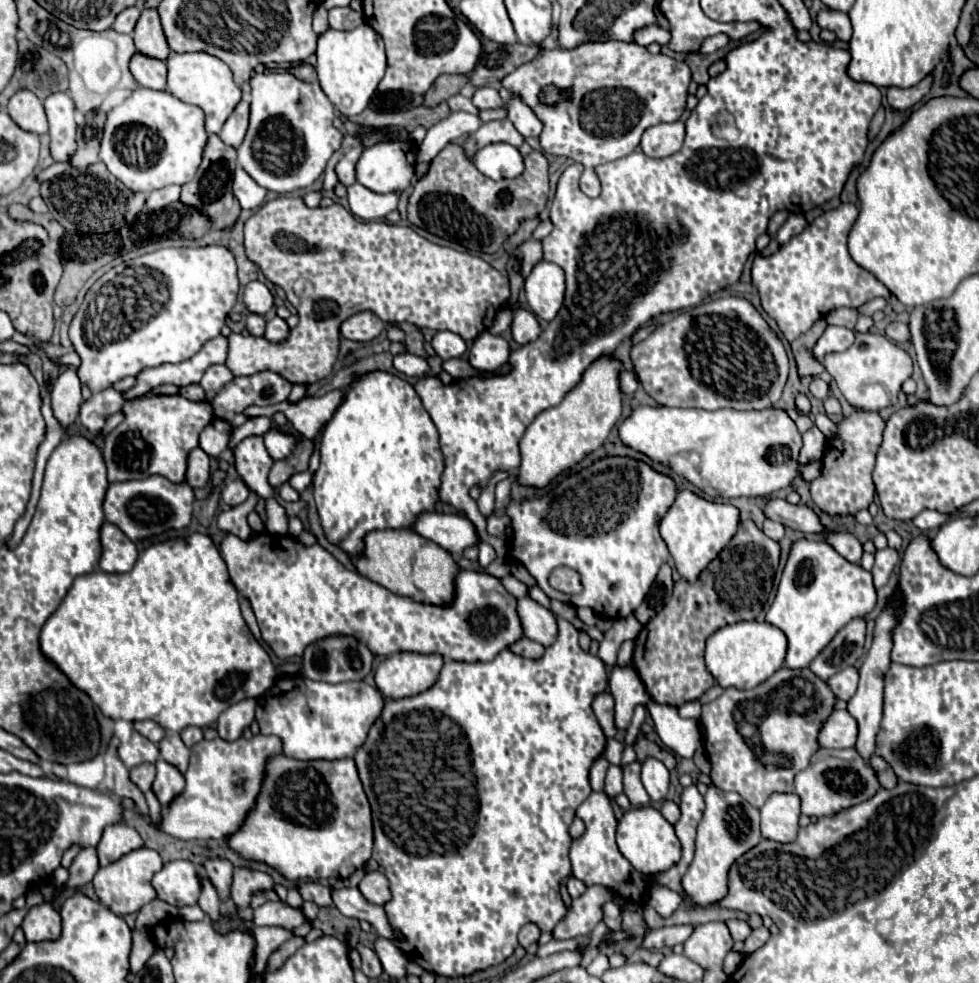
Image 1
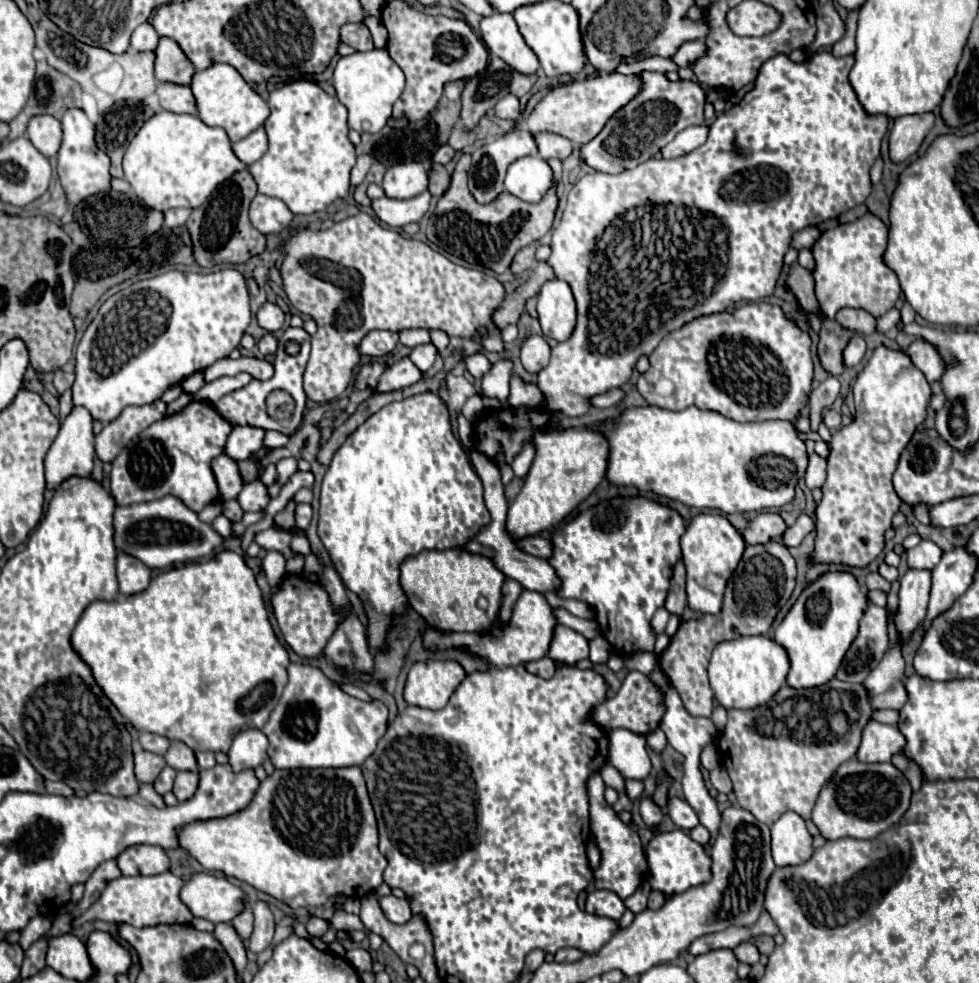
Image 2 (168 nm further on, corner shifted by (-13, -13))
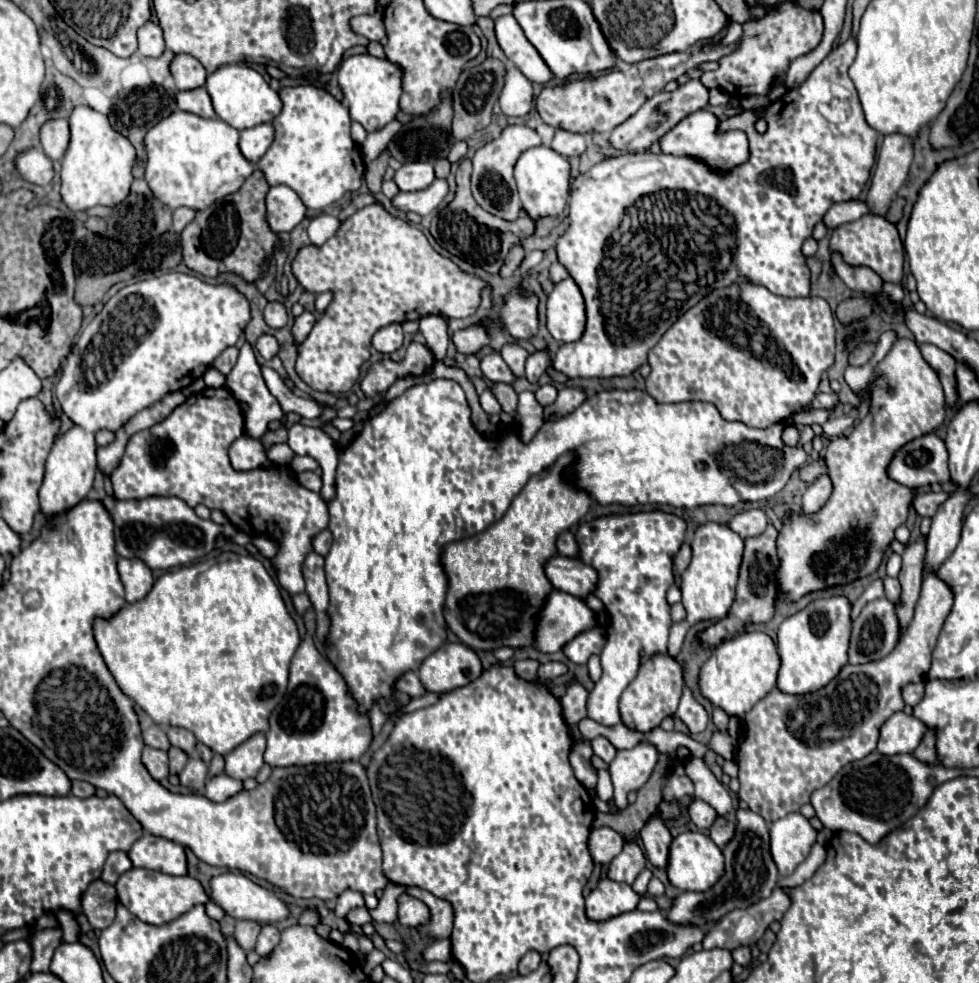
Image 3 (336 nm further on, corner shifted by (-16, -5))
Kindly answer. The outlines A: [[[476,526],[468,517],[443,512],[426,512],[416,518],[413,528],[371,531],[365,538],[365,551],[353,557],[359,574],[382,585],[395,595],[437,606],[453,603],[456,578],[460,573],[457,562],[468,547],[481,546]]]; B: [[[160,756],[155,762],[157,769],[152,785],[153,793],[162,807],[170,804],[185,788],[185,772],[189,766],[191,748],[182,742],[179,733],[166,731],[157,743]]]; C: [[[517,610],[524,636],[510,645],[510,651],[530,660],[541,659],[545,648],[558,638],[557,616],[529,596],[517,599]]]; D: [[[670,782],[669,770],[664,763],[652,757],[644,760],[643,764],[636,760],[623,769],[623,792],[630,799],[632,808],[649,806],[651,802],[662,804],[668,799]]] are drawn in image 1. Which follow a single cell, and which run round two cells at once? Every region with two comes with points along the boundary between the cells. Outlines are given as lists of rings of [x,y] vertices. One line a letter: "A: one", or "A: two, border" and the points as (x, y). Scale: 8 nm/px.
A: two, border (412, 529), (422, 536), (433, 540), (457, 559)
B: two, border (160, 756), (172, 764), (184, 774)
C: two, border (524, 636), (539, 642), (545, 647)
D: two, border (641, 764), (640, 780), (651, 801)

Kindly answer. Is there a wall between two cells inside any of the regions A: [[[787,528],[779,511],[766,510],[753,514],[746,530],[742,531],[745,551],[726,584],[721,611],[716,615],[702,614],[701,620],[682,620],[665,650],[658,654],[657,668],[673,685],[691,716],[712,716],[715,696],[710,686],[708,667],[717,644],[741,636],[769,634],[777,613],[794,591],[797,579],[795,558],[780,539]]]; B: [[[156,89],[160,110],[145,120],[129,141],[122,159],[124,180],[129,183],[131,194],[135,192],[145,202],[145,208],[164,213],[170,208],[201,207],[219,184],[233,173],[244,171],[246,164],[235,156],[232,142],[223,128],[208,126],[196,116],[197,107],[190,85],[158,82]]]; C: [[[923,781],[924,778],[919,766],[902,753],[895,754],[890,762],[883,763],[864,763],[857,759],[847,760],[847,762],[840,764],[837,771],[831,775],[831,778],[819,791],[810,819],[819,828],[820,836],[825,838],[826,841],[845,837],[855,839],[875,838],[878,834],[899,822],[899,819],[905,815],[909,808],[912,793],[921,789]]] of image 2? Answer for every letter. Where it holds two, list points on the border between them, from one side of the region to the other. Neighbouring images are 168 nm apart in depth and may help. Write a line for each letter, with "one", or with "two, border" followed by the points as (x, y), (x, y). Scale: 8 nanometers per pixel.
A: two, border (779, 539), (772, 538), (764, 543), (749, 543), (746, 545)
B: two, border (160, 109), (178, 113), (195, 115)
C: two, border (889, 763), (904, 776), (912, 792)

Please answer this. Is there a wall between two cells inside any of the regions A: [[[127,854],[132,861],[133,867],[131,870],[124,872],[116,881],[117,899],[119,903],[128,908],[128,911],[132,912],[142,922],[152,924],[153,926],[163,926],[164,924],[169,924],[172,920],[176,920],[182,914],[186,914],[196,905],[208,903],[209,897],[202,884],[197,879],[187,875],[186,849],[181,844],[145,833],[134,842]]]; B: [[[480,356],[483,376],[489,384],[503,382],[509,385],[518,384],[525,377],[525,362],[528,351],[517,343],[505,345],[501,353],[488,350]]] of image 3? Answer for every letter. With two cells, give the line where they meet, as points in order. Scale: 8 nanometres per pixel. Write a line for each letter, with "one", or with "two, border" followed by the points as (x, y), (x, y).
A: two, border (133, 867), (155, 869), (171, 875), (186, 875)
B: two, border (501, 353), (501, 358), (518, 381)

